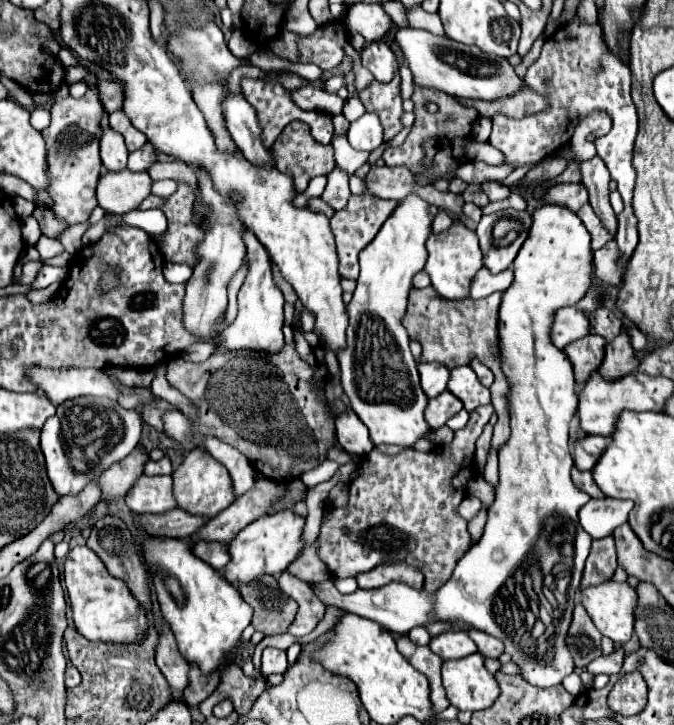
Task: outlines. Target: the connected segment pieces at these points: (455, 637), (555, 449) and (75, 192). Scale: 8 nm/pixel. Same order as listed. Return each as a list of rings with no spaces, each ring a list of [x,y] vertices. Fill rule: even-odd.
[[[446,632],[446,634],[434,636],[428,646],[442,660],[456,660],[478,652],[474,640],[466,632]]]
[[[544,204],[532,212],[530,234],[514,260],[514,282],[502,296],[498,324],[502,370],[512,386],[508,394],[512,434],[500,452],[500,480],[494,490],[496,498],[488,508],[484,534],[458,560],[448,582],[444,582],[436,592],[426,592],[424,588],[416,590],[402,582],[390,582],[374,590],[340,594],[334,582],[326,580],[310,584],[318,600],[326,606],[336,606],[362,618],[370,618],[396,634],[408,634],[410,628],[432,622],[462,622],[474,626],[498,636],[504,642],[504,652],[512,656],[514,664],[518,664],[520,676],[538,688],[558,686],[568,674],[572,674],[574,660],[566,648],[566,632],[572,616],[566,616],[562,626],[548,630],[550,654],[538,656],[536,650],[522,648],[526,632],[512,624],[504,624],[496,602],[504,582],[514,574],[520,562],[524,562],[524,556],[530,556],[534,550],[546,518],[564,514],[574,524],[574,576],[570,590],[579,591],[584,562],[590,552],[592,538],[586,536],[578,524],[578,510],[590,500],[590,496],[576,488],[570,478],[574,464],[568,444],[568,424],[578,406],[576,382],[570,360],[550,340],[554,312],[562,306],[574,306],[584,298],[590,286],[590,262],[590,234],[576,212],[558,204]]]
[[[60,84],[54,92],[54,106],[50,108],[52,124],[42,130],[46,140],[46,172],[48,172],[48,196],[52,198],[54,206],[52,212],[58,220],[66,222],[68,226],[86,222],[90,212],[98,206],[96,204],[96,182],[100,176],[100,156],[98,156],[98,140],[100,140],[100,118],[102,118],[102,102],[98,98],[98,90],[90,84],[88,92],[82,98],[72,98],[68,92],[68,84]]]

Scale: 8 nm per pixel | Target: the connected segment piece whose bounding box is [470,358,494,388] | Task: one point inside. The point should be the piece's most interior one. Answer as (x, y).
(484, 375)

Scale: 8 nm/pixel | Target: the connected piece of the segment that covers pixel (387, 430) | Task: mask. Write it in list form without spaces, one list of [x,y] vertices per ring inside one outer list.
[[[410,194],[396,206],[396,210],[384,222],[376,238],[360,252],[358,286],[354,290],[352,302],[348,304],[350,324],[346,330],[346,350],[338,352],[338,362],[340,362],[340,380],[342,380],[344,394],[350,398],[350,406],[358,414],[358,418],[368,426],[370,440],[374,446],[394,444],[394,446],[412,448],[430,430],[424,420],[428,396],[420,388],[416,362],[410,354],[410,338],[404,326],[400,324],[400,320],[406,312],[406,300],[412,288],[412,276],[420,272],[426,264],[426,256],[428,256],[426,240],[432,234],[432,218],[434,216],[430,214],[430,204],[422,200],[418,194]]]

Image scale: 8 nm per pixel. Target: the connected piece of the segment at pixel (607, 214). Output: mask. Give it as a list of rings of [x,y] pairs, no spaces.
[[[595,155],[590,160],[577,161],[580,166],[580,174],[582,174],[582,184],[588,188],[590,192],[590,206],[594,208],[596,216],[602,220],[604,228],[616,236],[618,230],[618,220],[616,214],[610,206],[610,198],[608,198],[608,182],[610,182],[610,174],[606,172],[606,166],[602,164],[602,160],[598,160]]]

